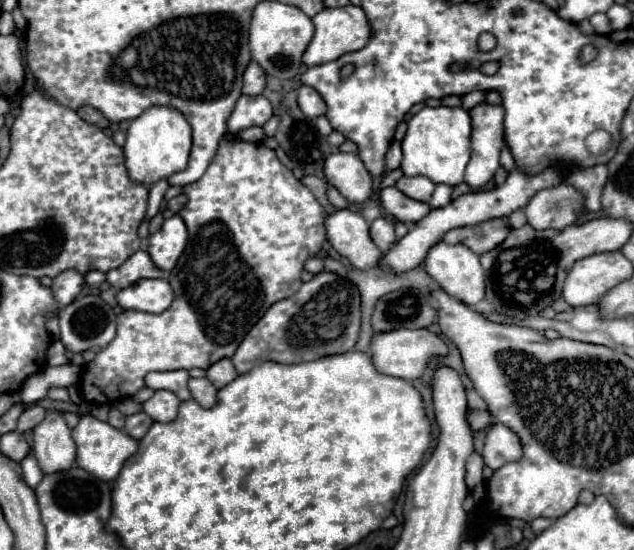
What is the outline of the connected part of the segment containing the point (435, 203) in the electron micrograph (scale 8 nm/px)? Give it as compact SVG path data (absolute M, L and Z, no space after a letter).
M438 184L436 190L434 190L432 200L428 202L430 208L444 208L444 206L450 202L450 194L452 194L452 188L450 188L450 186L446 186L446 184Z

